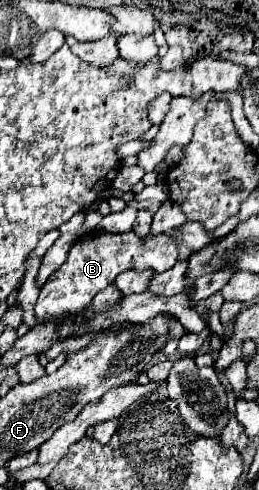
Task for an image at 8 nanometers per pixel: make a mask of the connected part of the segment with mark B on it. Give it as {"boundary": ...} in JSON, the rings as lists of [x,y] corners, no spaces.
{"boundary":[[[104,230],[88,232],[74,242],[68,260],[54,274],[50,274],[48,282],[40,290],[38,302],[34,306],[34,316],[38,322],[44,322],[54,316],[60,318],[72,312],[80,312],[92,302],[92,298],[100,290],[110,286],[120,272],[152,270],[156,276],[164,270],[170,270],[176,262],[178,262],[178,242],[168,234],[148,234],[144,238],[138,238],[134,232],[126,234],[112,234]]]}

